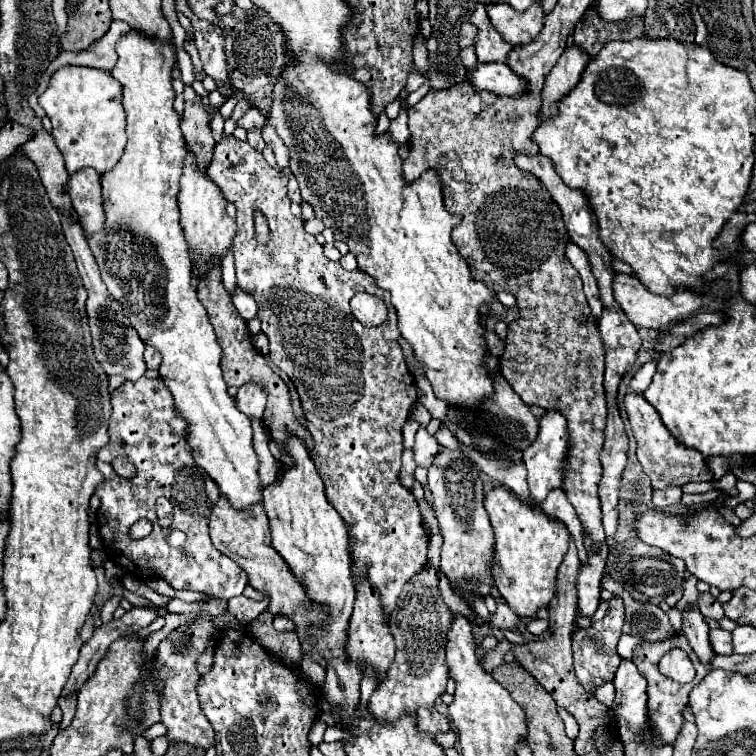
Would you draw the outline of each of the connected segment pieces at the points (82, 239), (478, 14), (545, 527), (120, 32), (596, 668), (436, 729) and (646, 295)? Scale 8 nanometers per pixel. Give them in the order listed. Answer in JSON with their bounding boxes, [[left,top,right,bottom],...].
[[60,214,146,380],[470,6,512,62],[484,486,568,618],[28,20,130,120],[572,596,624,694],[418,710,450,736],[614,274,702,330]]

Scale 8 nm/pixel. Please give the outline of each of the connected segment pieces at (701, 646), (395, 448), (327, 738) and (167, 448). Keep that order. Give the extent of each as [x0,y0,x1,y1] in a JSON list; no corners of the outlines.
[[682,608,716,670],[208,134,428,618],[324,725,354,743],[94,376,248,600]]

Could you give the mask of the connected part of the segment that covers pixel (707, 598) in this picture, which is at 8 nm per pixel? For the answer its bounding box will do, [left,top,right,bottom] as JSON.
[698,594,724,620]

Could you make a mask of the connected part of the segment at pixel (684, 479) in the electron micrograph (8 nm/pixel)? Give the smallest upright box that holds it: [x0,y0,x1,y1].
[624,394,712,490]

